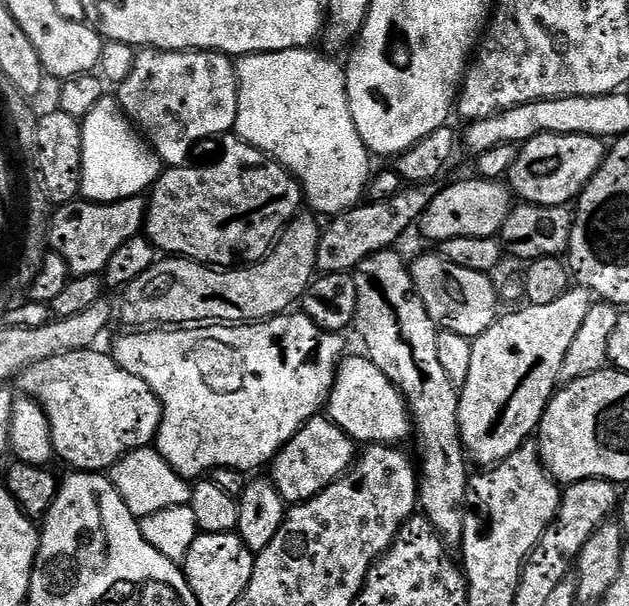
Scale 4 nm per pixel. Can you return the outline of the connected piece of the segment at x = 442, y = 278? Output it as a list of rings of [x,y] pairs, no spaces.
[[[439,255],[420,257],[416,262],[413,260],[410,272],[430,319],[441,330],[475,339],[495,323],[498,316],[496,289],[492,286],[493,278],[489,274],[458,267]]]

